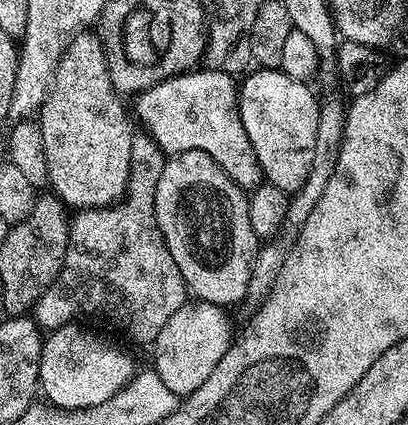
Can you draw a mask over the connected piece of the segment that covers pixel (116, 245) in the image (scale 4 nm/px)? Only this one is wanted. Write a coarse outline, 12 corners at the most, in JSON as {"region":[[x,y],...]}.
{"region":[[131,139],[121,200],[70,219],[44,331],[104,318],[150,347],[189,300],[155,215],[165,155]]}

